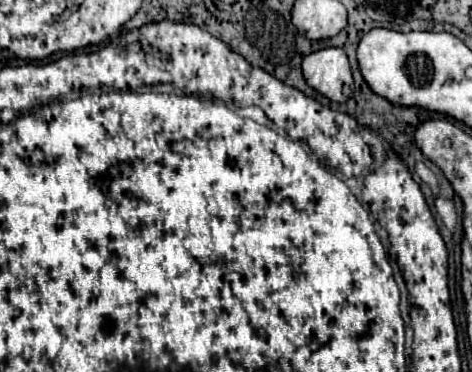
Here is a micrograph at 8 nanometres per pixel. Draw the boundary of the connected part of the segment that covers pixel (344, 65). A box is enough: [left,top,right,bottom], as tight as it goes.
[303,47,353,103]

